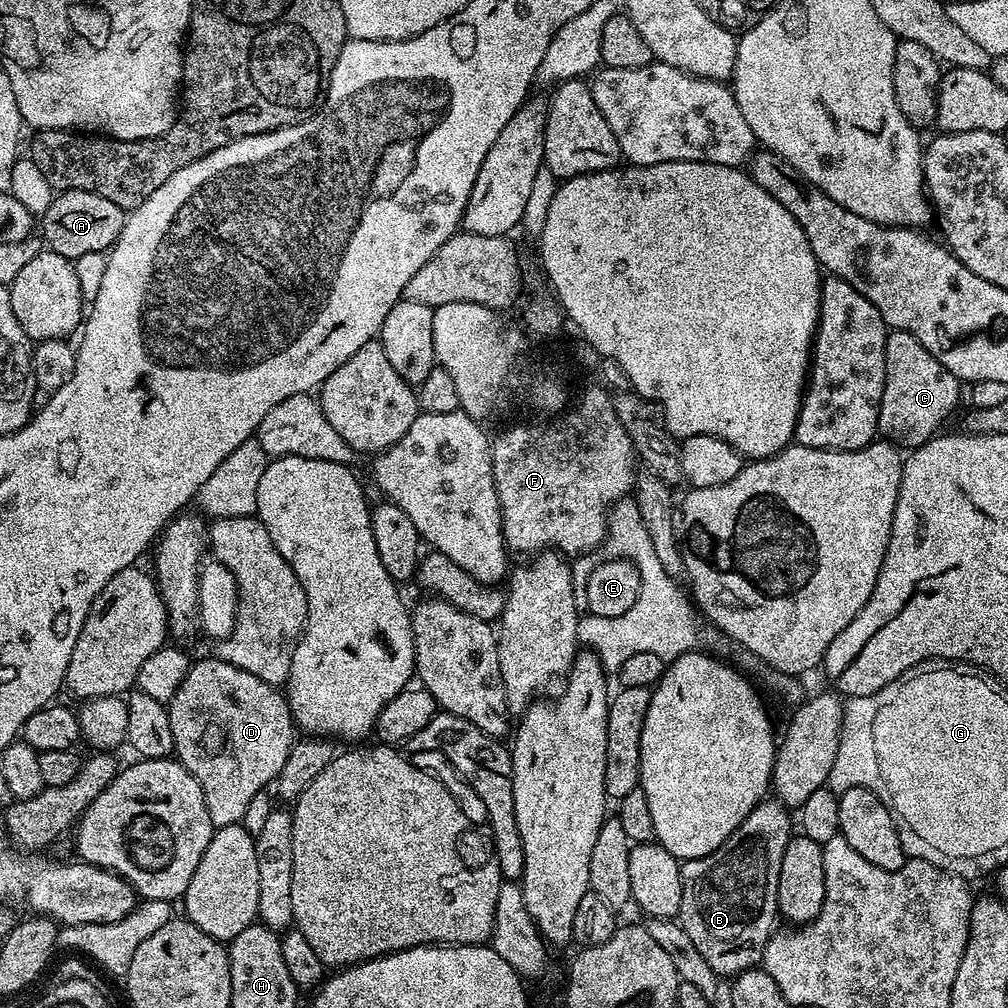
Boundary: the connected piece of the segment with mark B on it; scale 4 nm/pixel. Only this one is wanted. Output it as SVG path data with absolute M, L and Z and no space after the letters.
M765 798L760 801L760 805L754 810L750 810L750 814L742 822L742 826L738 826L738 830L734 830L734 834L730 834L730 838L726 838L726 842L722 842L722 846L716 852L712 852L709 856L703 856L697 860L686 860L681 863L680 873L682 874L682 906L678 923L686 930L686 934L690 934L690 939L694 941L694 947L702 954L702 958L706 958L706 962L710 962L710 970L714 970L717 977L735 978L741 972L745 972L748 968L757 967L763 961L764 951L768 945L774 929L777 927L778 909L778 870L782 870L782 854L786 854L786 846L794 832L794 820L790 817L789 809L785 808L779 800L775 798Z

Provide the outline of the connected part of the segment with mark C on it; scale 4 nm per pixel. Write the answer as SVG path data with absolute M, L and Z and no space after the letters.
M889 331L886 338L886 382L880 403L879 435L901 449L919 448L941 431L944 419L962 400L962 384L918 338L905 332Z

